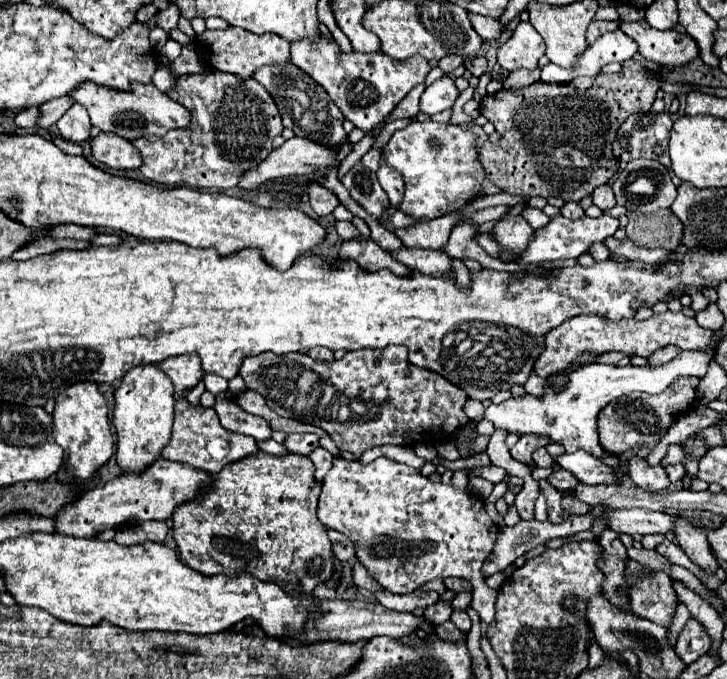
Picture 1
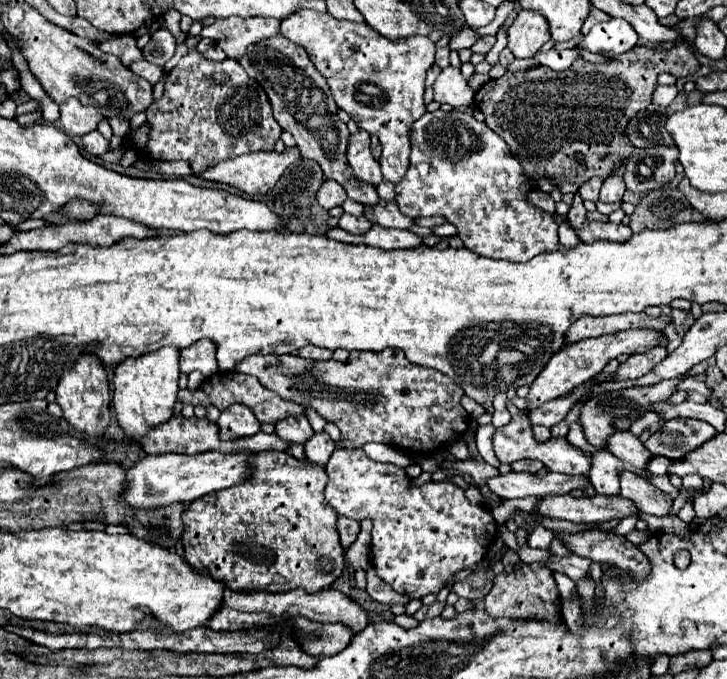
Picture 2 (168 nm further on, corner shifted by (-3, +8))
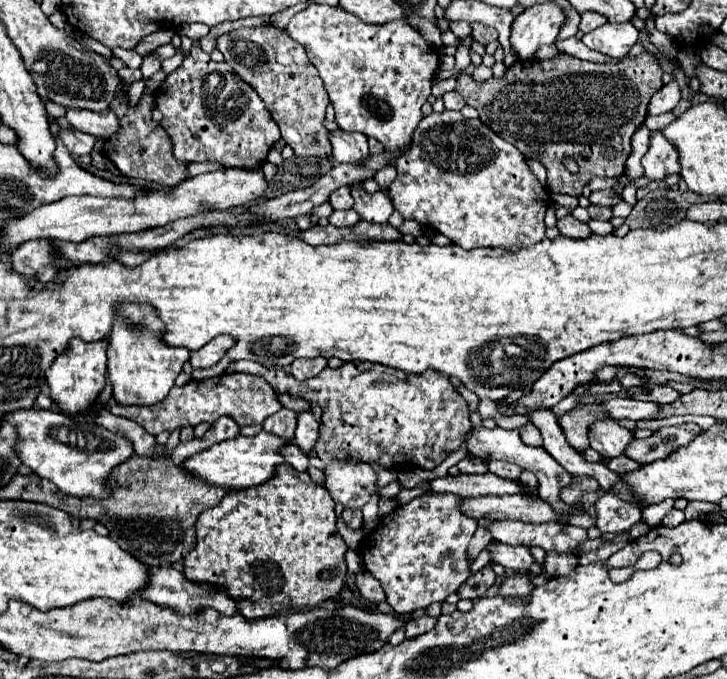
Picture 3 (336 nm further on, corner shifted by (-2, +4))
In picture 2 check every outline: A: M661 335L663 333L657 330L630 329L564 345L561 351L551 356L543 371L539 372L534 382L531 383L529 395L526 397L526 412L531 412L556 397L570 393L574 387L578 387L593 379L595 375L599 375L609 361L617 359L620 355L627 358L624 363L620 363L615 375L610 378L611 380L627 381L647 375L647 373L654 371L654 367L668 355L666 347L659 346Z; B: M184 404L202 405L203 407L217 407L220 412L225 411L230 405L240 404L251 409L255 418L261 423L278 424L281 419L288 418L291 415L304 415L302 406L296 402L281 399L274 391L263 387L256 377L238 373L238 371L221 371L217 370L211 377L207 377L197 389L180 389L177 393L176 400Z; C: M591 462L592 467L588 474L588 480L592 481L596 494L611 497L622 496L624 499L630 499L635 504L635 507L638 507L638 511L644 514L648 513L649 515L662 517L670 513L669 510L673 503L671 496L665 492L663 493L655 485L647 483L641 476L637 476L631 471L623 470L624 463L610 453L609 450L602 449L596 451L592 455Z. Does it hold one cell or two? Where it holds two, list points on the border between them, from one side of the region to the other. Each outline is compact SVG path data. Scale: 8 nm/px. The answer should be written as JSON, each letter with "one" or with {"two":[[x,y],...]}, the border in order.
{"A":{"two":[[658,346],[647,351],[633,353],[627,357]]},"B":"one","C":{"two":[[622,470],[618,473],[620,495]]}}

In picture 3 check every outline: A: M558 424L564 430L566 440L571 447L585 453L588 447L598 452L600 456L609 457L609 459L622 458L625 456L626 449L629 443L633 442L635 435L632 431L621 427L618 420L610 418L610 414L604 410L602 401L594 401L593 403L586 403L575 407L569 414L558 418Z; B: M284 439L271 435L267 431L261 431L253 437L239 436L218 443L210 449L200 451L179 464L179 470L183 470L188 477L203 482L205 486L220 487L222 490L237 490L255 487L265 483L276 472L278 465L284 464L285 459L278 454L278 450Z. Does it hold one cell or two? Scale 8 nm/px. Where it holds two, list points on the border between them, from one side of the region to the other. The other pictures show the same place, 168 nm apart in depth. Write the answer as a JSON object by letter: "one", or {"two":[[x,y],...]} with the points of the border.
{"A":{"two":[[609,418],[597,420],[589,427],[587,437],[590,446]]},"B":"one"}

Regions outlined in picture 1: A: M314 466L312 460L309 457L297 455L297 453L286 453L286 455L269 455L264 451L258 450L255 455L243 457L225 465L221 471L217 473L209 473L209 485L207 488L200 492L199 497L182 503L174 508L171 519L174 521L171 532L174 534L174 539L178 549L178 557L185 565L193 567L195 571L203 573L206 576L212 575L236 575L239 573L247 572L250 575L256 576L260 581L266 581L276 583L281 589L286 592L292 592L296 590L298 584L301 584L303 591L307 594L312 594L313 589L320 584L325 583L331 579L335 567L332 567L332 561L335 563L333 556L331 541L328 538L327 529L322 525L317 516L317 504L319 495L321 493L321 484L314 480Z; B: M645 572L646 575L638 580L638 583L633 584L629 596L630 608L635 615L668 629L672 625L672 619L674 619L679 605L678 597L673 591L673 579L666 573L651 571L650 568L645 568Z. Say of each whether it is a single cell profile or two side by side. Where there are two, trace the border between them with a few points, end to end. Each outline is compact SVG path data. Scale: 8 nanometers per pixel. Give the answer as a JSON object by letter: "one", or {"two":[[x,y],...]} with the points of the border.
{"A":"one","B":"one"}

